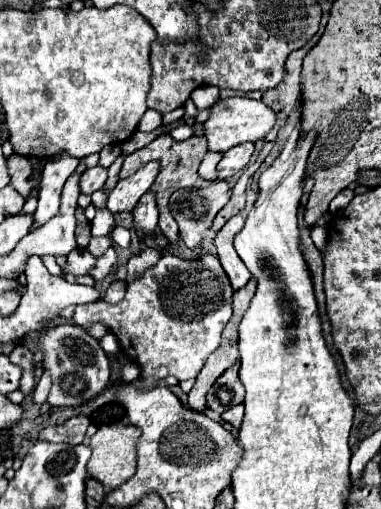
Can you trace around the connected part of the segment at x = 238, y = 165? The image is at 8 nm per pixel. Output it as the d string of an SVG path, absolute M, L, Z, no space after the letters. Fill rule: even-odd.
M252 142L238 144L236 148L230 148L228 152L224 152L224 156L222 156L222 160L218 162L218 168L216 168L218 180L226 180L226 178L234 176L236 172L240 172L248 164L252 152L254 152Z

